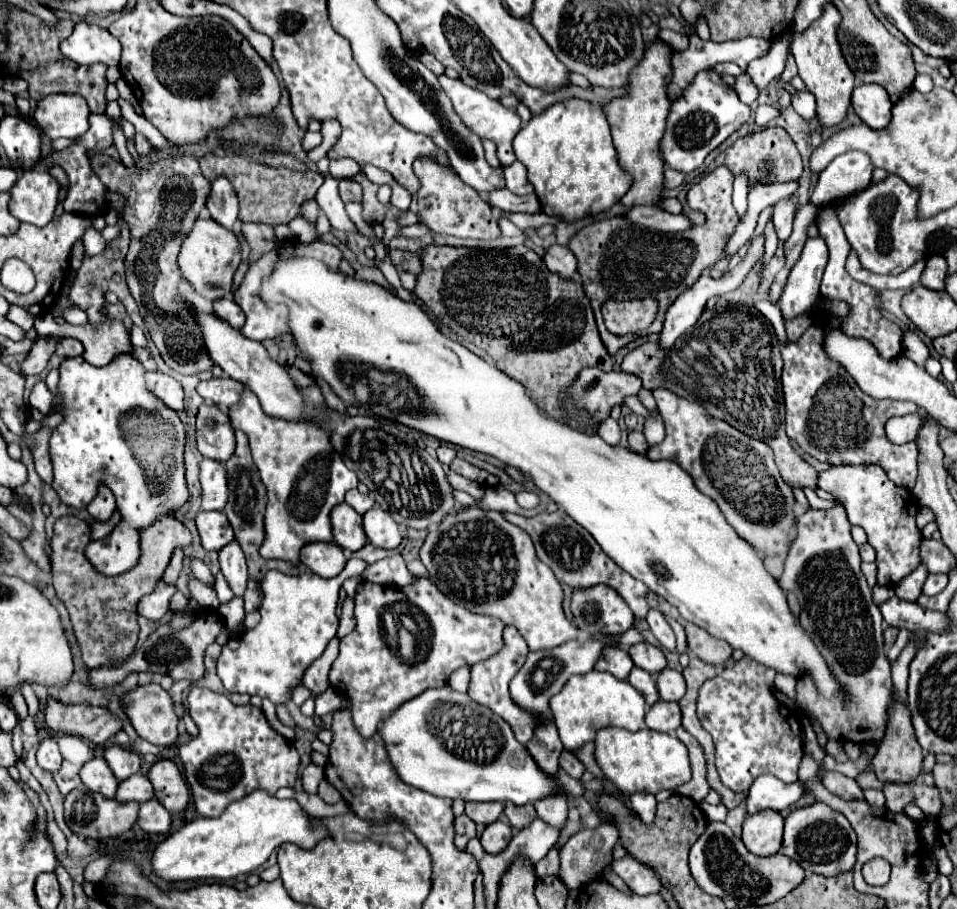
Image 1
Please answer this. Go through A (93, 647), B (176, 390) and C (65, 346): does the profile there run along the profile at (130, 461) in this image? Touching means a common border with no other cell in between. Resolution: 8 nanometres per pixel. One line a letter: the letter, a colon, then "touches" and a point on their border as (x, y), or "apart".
A: touches (139, 550)
B: touches (158, 399)
C: touches (72, 355)

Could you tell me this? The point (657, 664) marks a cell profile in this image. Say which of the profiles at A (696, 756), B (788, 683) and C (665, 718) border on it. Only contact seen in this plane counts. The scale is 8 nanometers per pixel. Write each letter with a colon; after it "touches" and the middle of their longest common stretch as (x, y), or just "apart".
A: apart
B: apart
C: apart

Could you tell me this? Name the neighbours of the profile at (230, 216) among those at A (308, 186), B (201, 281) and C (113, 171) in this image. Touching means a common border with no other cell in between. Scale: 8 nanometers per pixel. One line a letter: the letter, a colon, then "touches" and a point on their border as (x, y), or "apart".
A: touches (233, 189)
B: touches (220, 223)
C: touches (209, 194)

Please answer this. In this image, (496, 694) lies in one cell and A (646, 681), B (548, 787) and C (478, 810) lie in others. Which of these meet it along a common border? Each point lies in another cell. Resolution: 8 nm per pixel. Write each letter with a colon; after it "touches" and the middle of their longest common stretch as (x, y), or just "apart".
A: apart
B: touches (500, 718)
C: apart

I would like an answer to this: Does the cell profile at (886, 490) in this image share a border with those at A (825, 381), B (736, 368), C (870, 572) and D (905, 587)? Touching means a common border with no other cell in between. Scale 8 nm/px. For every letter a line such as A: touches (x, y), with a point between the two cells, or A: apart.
A: touches (879, 467)
B: touches (817, 480)
C: touches (876, 572)
D: touches (906, 575)

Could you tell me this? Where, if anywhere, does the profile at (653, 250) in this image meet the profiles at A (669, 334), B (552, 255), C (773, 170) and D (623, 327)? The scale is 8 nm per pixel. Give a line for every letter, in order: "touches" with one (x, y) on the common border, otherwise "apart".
A: touches (678, 296)
B: touches (576, 260)
C: touches (724, 166)
D: touches (637, 299)

